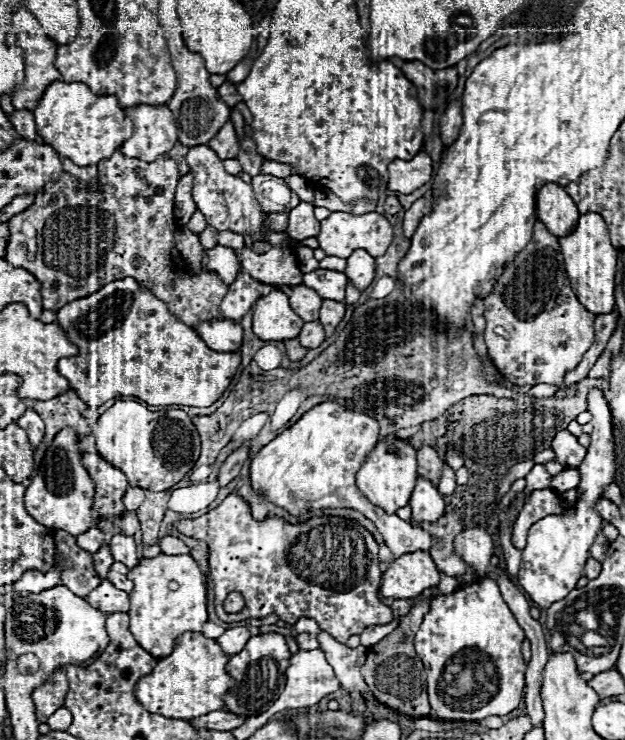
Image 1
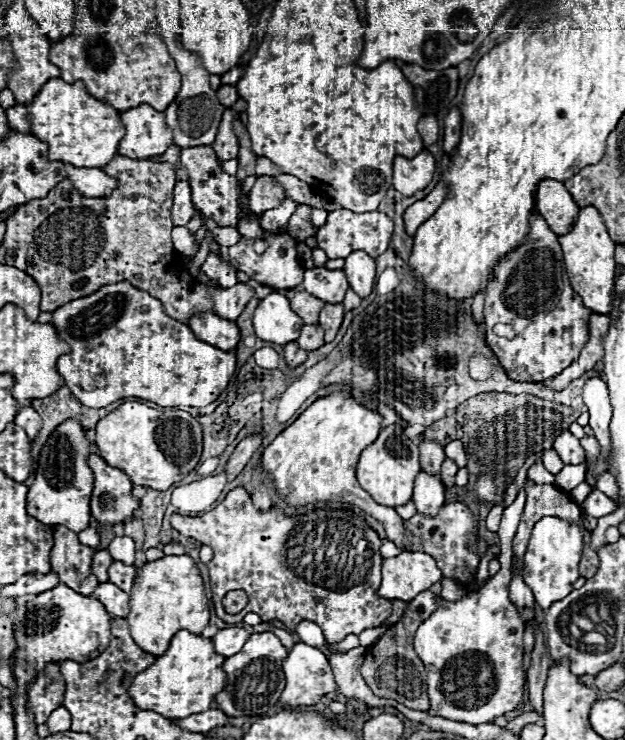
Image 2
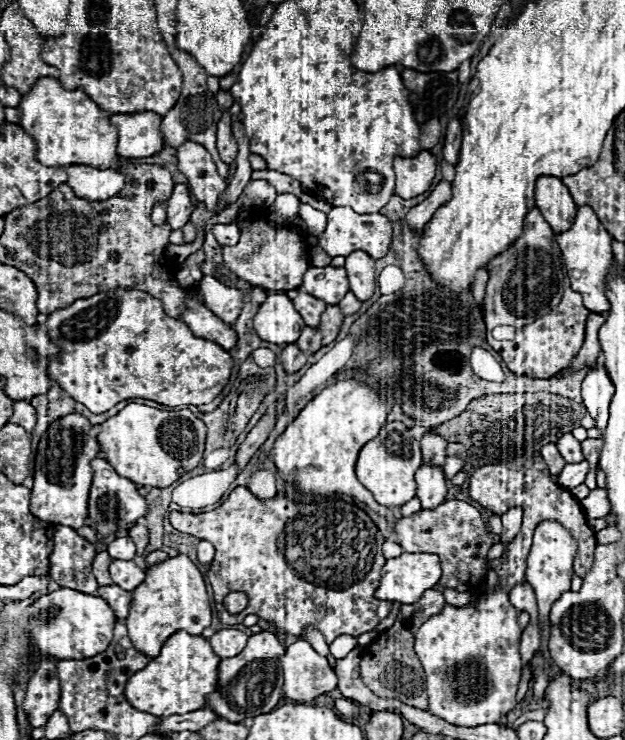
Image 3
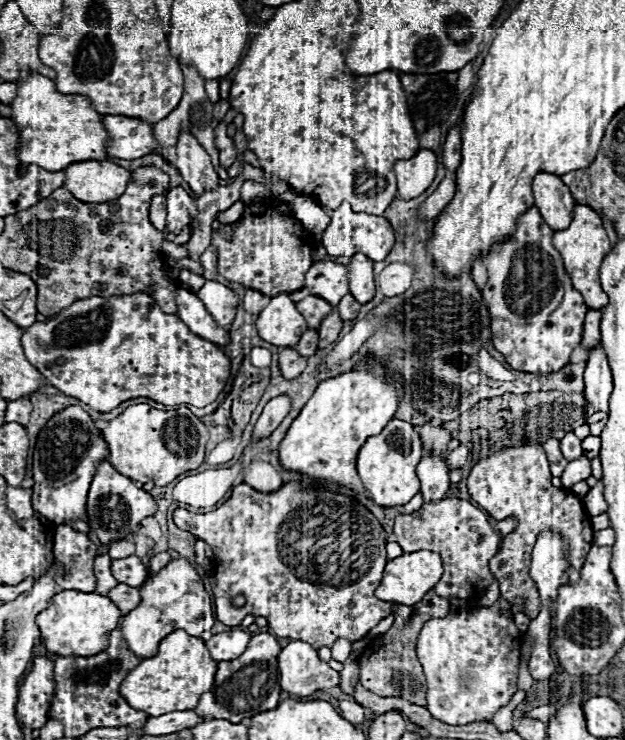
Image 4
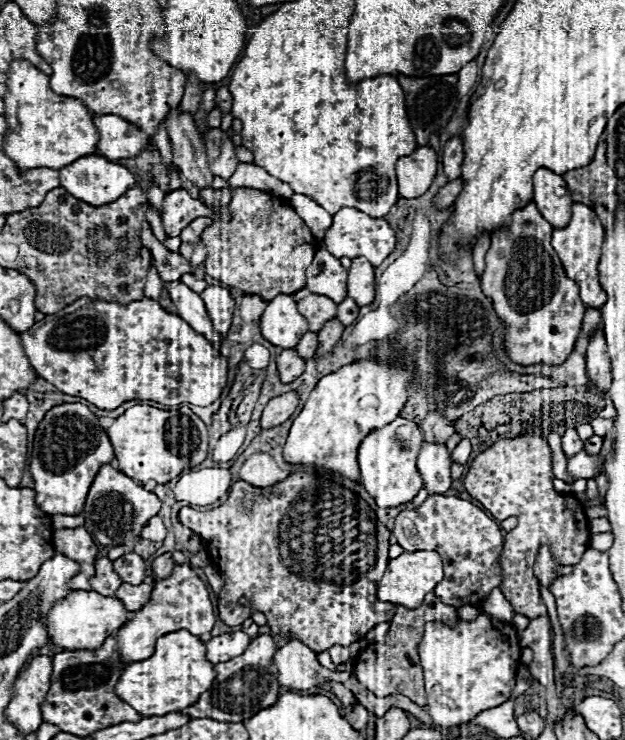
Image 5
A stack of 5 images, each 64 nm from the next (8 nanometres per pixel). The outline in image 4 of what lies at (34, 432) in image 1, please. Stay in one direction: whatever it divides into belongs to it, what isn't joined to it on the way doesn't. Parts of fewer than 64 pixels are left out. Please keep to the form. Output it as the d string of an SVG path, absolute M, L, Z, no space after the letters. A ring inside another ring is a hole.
M18 398L8 402L8 410L6 410L6 422L18 422L22 426L28 426L30 422L30 414L32 414L32 404L28 398Z

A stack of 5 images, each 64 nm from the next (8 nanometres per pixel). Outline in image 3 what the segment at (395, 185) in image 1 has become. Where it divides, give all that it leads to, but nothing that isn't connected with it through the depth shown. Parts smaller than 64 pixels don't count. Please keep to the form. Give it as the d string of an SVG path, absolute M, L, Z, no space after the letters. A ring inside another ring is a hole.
M422 150L414 158L394 158L394 172L396 172L396 194L402 198L414 198L426 192L436 174L436 158Z

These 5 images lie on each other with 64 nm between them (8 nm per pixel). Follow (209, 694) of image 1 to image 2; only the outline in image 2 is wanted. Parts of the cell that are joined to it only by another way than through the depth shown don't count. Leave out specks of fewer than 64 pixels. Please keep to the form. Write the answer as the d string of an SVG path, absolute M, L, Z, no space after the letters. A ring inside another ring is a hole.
M180 630L164 656L158 656L156 662L138 674L130 686L130 696L142 710L152 710L162 714L164 718L186 718L190 714L198 714L202 710L216 708L216 694L224 690L226 672L222 670L222 658L214 650L214 642L210 638L202 638L200 634L192 634L188 630Z

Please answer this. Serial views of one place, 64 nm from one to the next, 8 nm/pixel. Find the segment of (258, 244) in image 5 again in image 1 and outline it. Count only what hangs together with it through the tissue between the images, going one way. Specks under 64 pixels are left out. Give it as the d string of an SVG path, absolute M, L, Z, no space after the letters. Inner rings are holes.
M246 246L244 250L236 250L236 254L240 260L240 268L264 284L298 286L302 282L298 260L286 246L270 248L264 254L254 254Z

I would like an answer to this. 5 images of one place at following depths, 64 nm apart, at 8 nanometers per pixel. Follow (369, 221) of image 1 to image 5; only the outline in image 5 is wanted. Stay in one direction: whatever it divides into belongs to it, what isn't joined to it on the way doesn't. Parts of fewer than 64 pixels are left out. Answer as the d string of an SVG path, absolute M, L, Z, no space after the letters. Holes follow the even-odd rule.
M344 206L342 210L338 210L334 214L334 222L326 230L324 244L326 244L326 250L330 254L334 254L336 258L342 258L342 256L348 256L348 258L364 256L364 258L368 258L368 262L372 266L378 266L394 250L396 236L394 236L394 230L390 228L390 224L384 218L370 218L370 216L362 214L360 210Z

